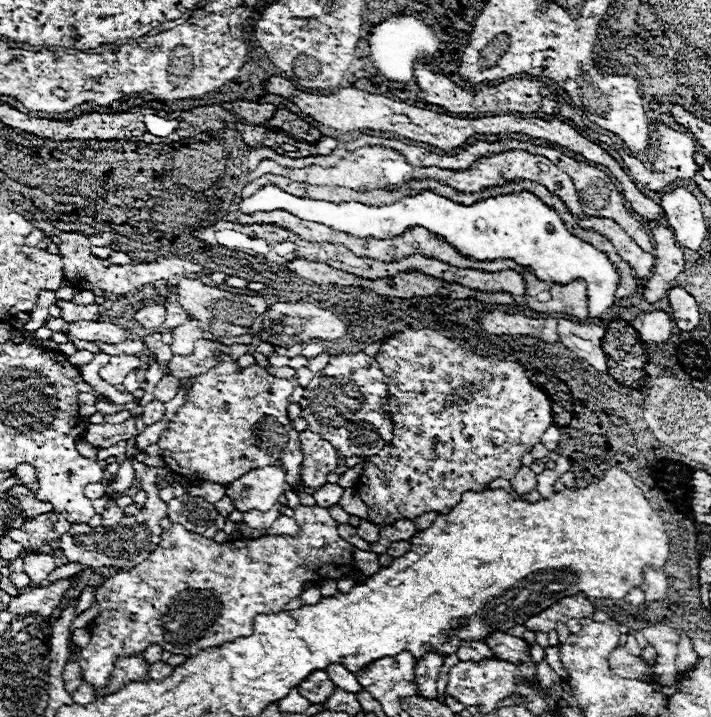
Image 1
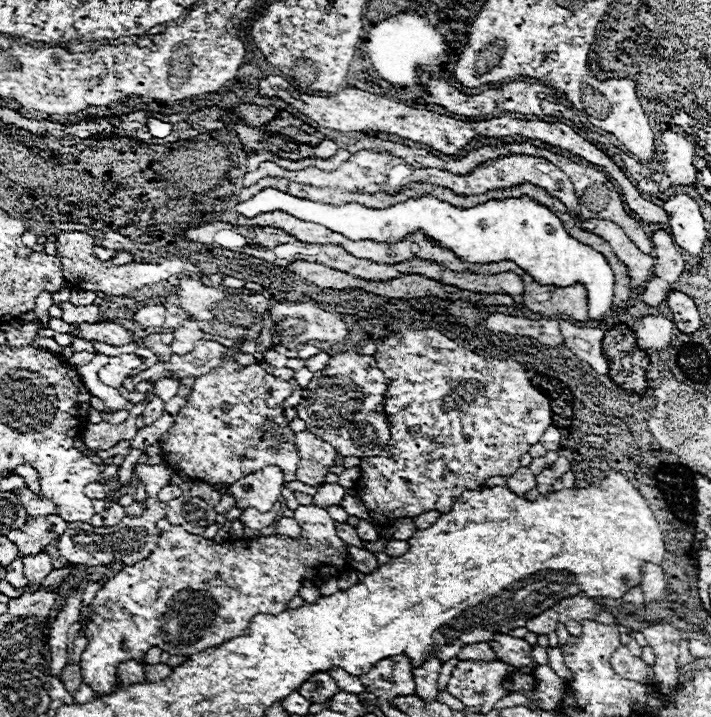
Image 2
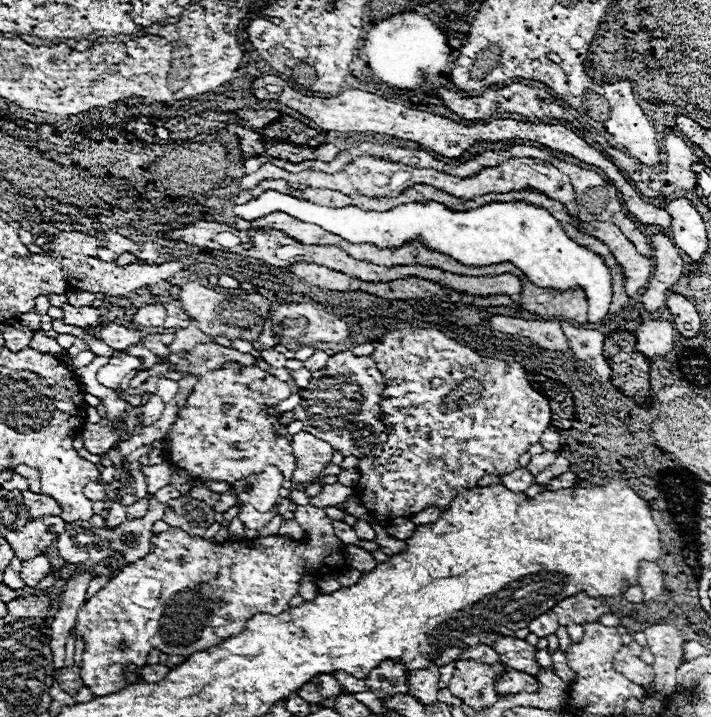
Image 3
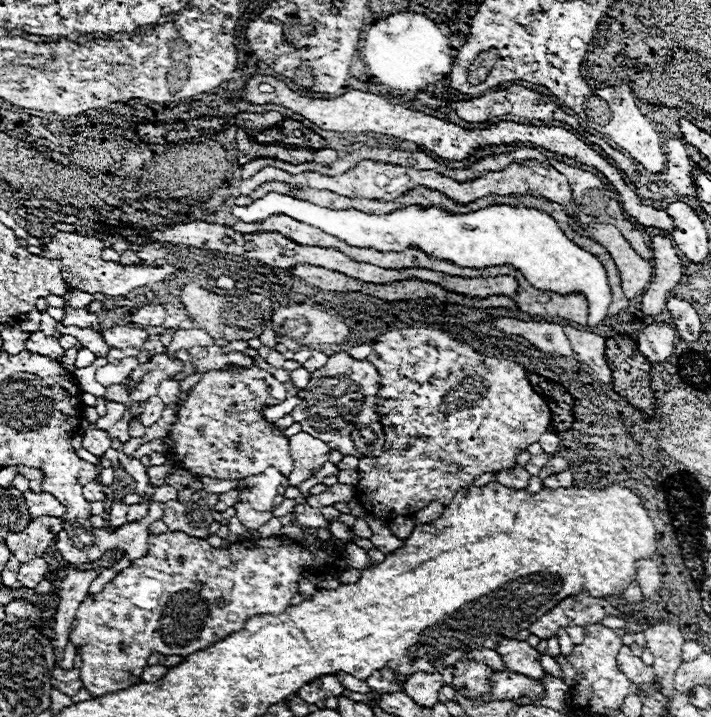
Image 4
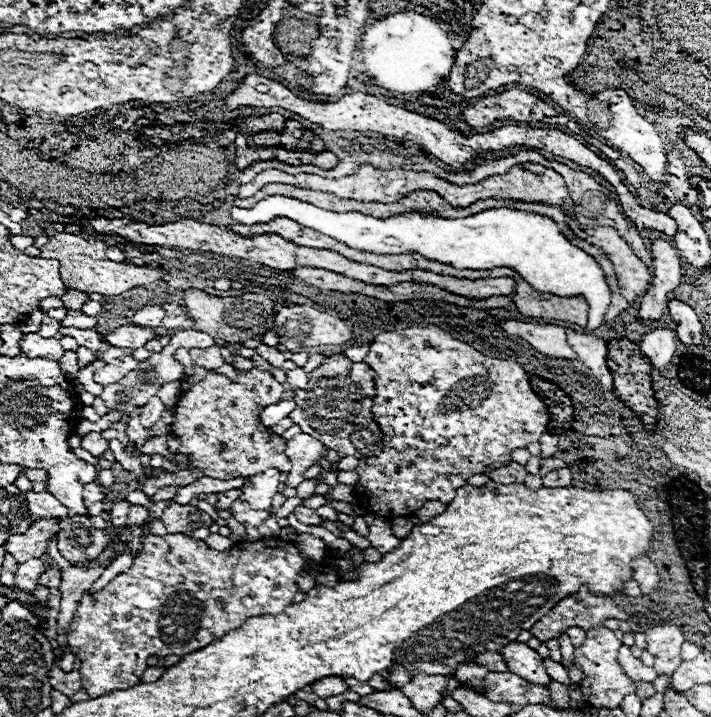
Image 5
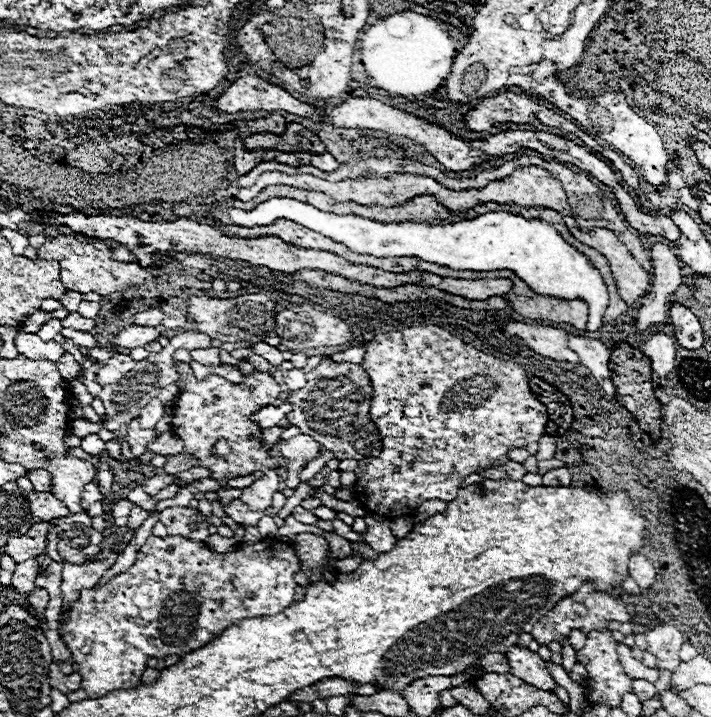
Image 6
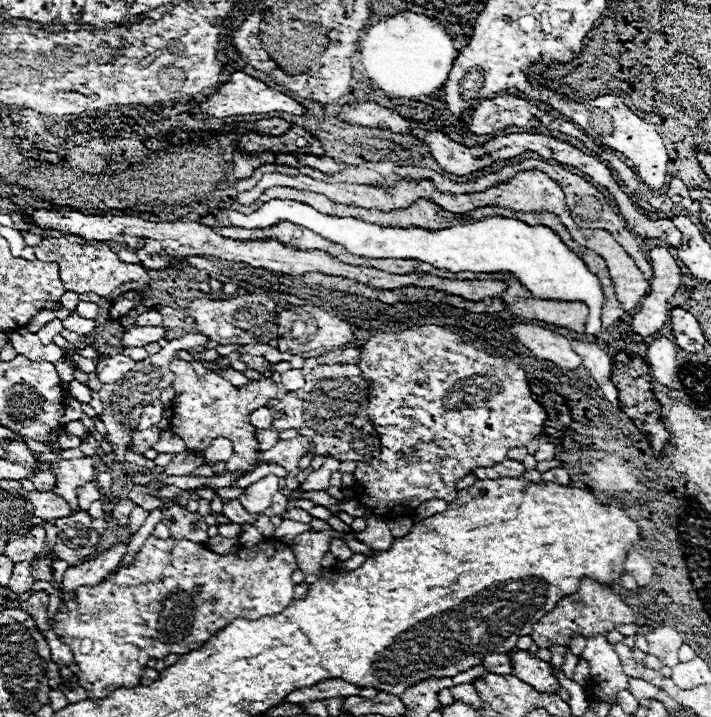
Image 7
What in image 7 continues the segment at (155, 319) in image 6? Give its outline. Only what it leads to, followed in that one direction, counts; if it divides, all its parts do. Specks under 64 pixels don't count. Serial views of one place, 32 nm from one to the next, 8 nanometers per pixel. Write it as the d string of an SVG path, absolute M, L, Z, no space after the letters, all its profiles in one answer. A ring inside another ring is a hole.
M148 310L148 312L139 314L136 317L135 324L137 326L160 326L162 324L162 318L164 316L158 310Z

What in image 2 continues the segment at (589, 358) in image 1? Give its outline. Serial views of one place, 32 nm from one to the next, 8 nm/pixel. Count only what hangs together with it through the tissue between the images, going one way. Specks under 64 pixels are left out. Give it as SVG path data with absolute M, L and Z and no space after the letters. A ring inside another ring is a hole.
M560 320L558 324L566 348L570 348L580 360L586 360L598 374L608 374L606 356L602 352L604 332L600 328L576 326L568 320Z

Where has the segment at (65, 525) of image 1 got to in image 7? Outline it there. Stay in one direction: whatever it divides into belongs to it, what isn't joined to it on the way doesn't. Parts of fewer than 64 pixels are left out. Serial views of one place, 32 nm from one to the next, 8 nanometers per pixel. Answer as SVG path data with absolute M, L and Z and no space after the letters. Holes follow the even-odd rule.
M36 524L30 528L30 532L18 540L8 540L6 544L6 556L12 562L24 562L40 556L46 548L46 530L42 524Z

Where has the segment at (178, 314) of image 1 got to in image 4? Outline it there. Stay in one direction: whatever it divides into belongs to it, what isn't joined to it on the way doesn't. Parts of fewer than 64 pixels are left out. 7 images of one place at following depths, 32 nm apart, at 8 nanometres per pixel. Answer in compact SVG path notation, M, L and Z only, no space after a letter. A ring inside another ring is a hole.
M166 304L164 308L168 310L168 316L166 316L164 324L162 324L164 328L174 328L174 330L178 330L178 328L182 328L184 322L190 322L190 318L186 316L186 312L184 312L182 308L176 308L176 306L172 306L172 304Z

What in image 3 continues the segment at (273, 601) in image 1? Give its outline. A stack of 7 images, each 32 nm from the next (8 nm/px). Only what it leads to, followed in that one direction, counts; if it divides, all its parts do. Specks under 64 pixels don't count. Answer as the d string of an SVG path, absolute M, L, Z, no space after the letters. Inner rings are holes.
M298 506L296 522L304 530L302 540L292 540L286 536L266 536L254 540L238 540L212 544L200 536L190 536L182 528L170 528L156 536L154 550L130 564L124 566L90 602L86 602L78 612L76 638L84 638L86 650L82 654L82 682L88 686L94 696L112 694L126 686L122 678L124 664L144 666L144 656L150 648L158 648L164 654L190 656L194 652L212 648L226 638L232 638L246 630L246 622L254 614L280 614L288 608L288 602L298 594L302 576L324 576L340 572L346 568L346 546L336 538L332 520L322 508L316 506Z

